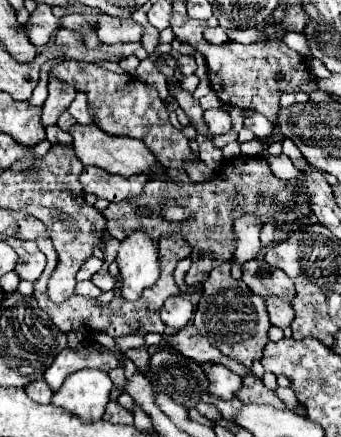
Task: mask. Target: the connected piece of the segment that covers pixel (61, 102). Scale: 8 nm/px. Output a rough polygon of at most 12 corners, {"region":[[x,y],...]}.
{"region":[[49,76],[43,104],[43,126],[57,124],[77,92],[71,84]]}

